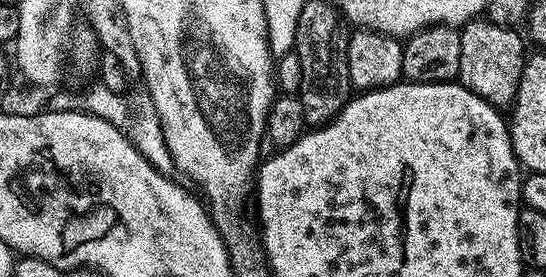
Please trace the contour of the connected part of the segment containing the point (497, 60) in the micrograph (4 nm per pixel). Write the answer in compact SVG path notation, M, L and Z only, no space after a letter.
M486 17L471 19L464 23L461 37L461 69L457 79L477 97L484 99L496 109L510 108L515 102L517 85L523 72L525 50L518 30L502 27Z

